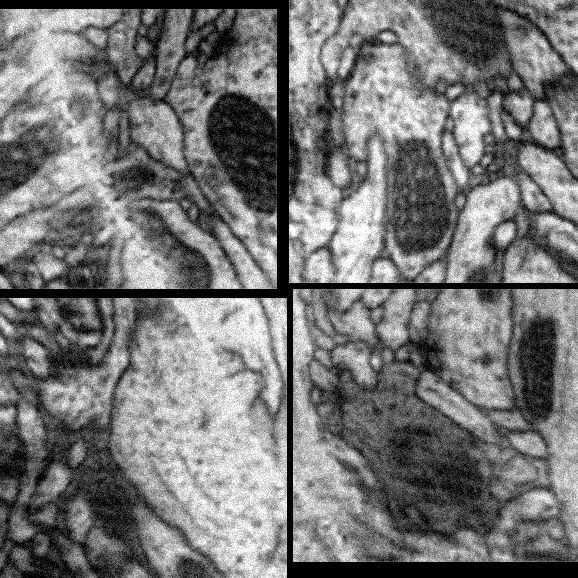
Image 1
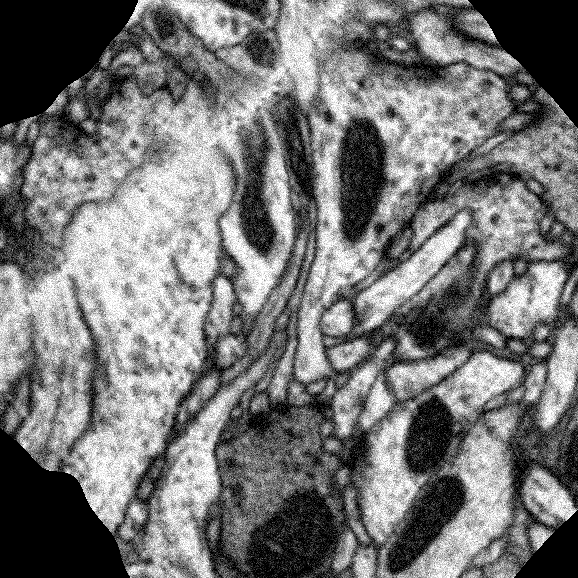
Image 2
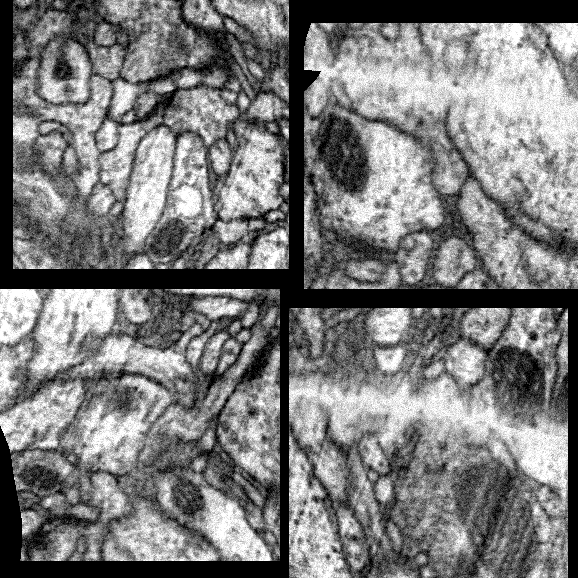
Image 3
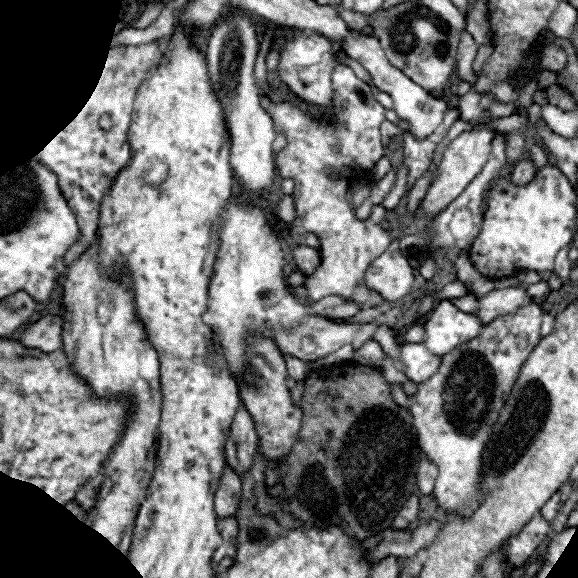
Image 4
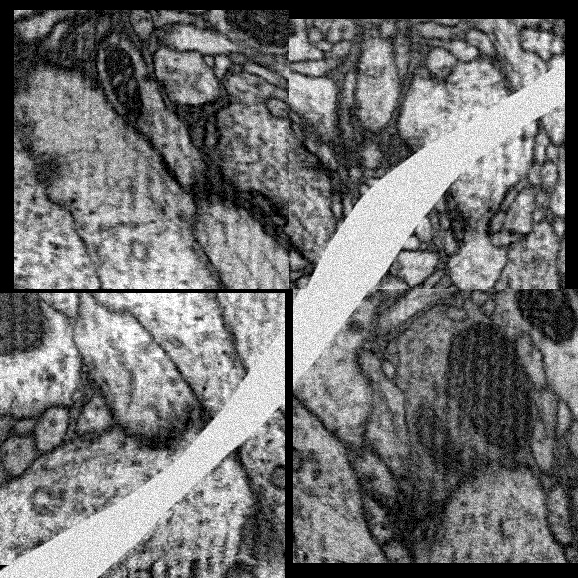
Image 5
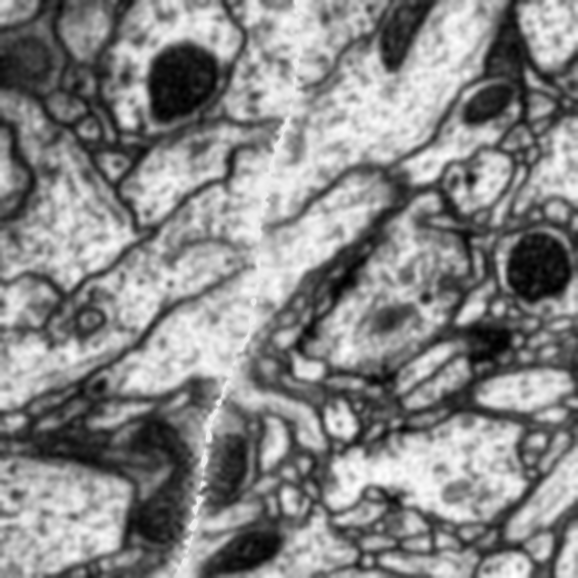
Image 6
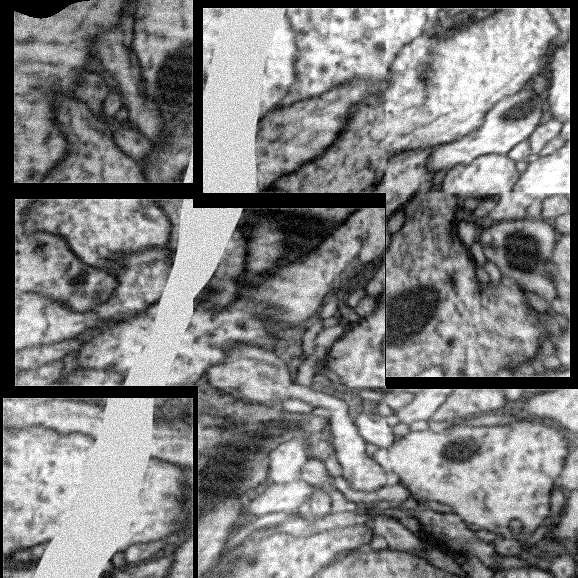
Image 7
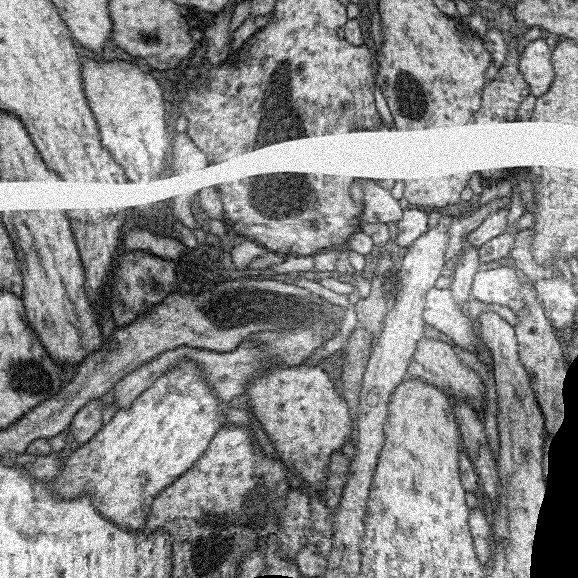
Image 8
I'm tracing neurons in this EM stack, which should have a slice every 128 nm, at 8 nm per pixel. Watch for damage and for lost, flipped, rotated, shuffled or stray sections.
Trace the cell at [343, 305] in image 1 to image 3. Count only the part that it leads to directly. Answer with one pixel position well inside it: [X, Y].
[155, 153]

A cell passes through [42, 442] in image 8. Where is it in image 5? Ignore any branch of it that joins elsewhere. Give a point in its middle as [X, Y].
[51, 428]

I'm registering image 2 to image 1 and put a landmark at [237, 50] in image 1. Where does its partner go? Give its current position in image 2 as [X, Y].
[412, 89]

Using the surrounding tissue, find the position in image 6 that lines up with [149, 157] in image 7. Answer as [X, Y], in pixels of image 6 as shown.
[145, 186]

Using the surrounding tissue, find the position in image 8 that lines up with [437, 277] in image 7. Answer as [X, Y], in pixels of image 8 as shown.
[262, 83]

